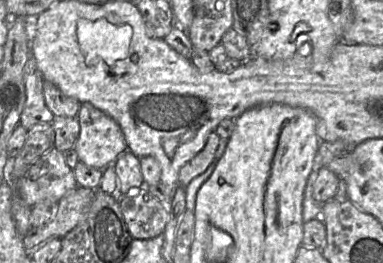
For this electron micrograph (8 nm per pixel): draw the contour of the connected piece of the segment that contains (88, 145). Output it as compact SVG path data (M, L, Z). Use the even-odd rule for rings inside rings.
M82 103L77 119L80 133L73 148L79 161L103 170L113 165L128 150L119 124L92 104Z

